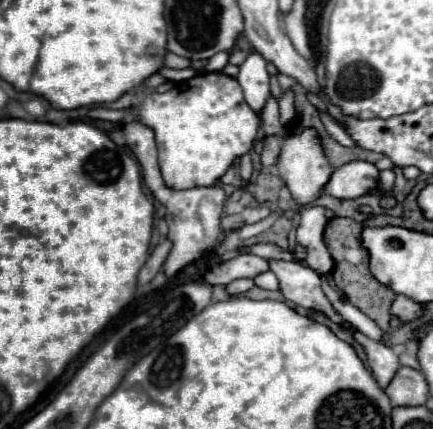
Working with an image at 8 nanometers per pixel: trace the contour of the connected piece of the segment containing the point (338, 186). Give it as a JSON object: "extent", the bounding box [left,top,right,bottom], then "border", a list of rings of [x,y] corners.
{"extent":[326,161,380,199],"border":[[[350,161],[332,173],[326,193],[338,199],[358,199],[378,187],[380,169],[366,161]]]}

